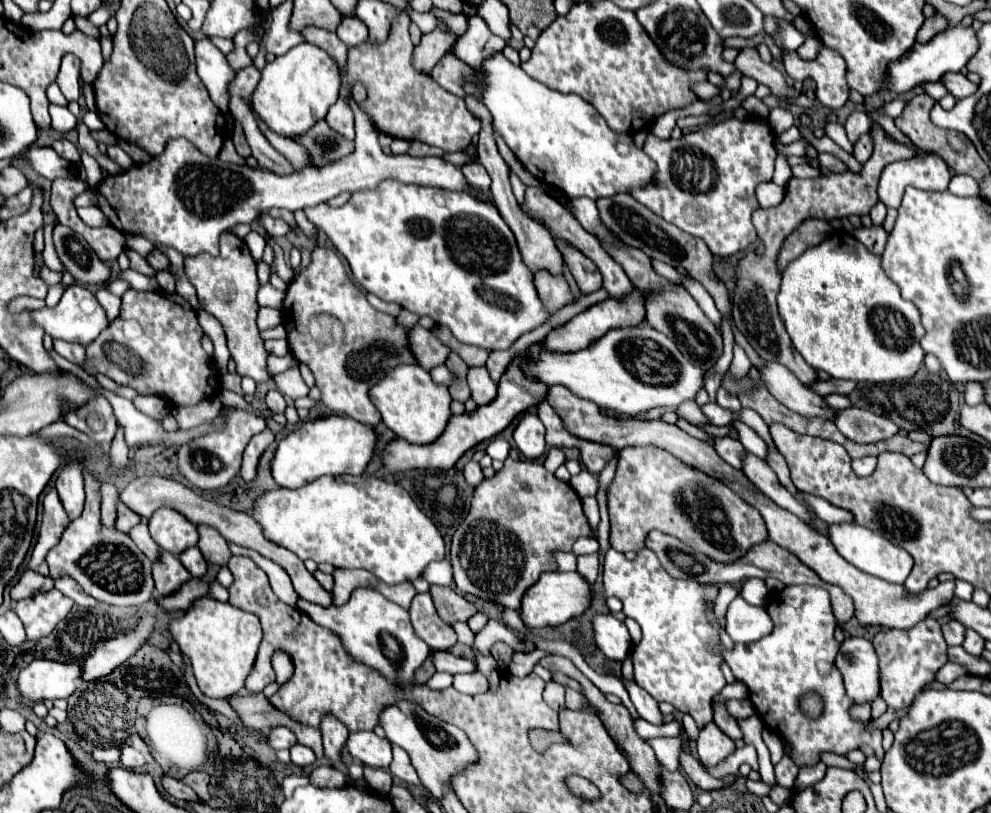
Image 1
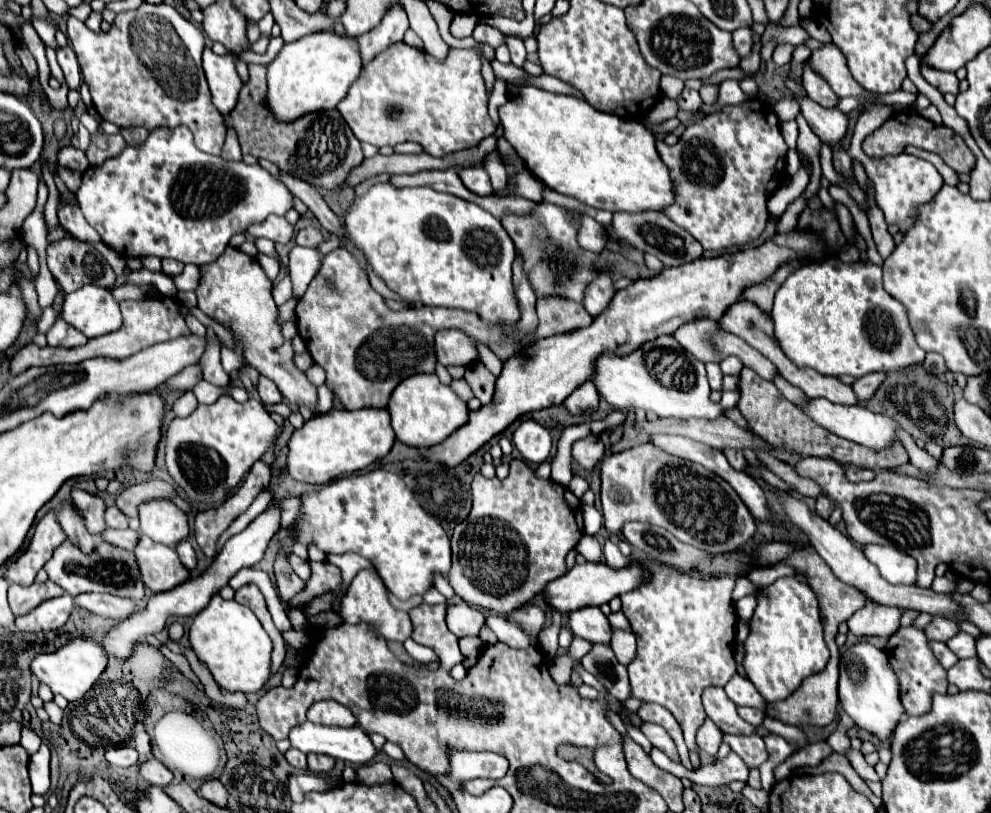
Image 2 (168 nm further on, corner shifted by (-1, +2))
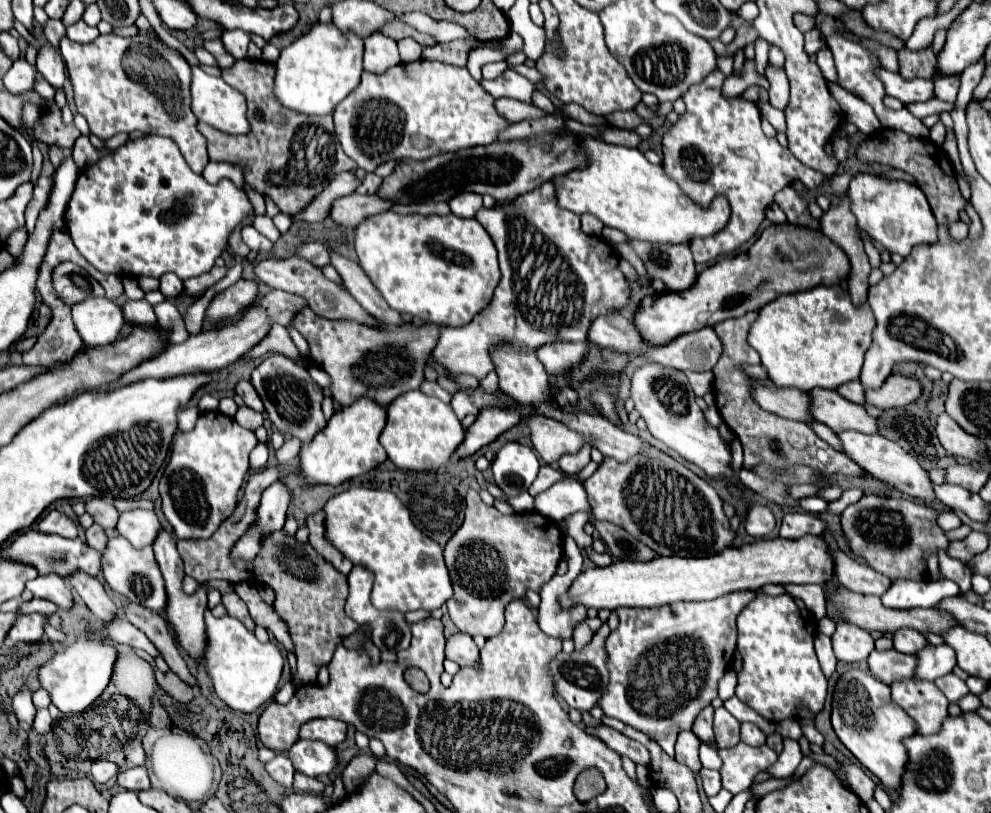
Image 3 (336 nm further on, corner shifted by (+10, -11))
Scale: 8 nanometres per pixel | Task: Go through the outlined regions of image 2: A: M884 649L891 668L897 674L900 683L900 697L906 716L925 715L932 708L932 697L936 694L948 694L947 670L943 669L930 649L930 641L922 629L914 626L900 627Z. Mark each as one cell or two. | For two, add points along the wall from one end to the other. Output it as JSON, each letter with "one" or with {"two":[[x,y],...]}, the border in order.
{"A":"one"}

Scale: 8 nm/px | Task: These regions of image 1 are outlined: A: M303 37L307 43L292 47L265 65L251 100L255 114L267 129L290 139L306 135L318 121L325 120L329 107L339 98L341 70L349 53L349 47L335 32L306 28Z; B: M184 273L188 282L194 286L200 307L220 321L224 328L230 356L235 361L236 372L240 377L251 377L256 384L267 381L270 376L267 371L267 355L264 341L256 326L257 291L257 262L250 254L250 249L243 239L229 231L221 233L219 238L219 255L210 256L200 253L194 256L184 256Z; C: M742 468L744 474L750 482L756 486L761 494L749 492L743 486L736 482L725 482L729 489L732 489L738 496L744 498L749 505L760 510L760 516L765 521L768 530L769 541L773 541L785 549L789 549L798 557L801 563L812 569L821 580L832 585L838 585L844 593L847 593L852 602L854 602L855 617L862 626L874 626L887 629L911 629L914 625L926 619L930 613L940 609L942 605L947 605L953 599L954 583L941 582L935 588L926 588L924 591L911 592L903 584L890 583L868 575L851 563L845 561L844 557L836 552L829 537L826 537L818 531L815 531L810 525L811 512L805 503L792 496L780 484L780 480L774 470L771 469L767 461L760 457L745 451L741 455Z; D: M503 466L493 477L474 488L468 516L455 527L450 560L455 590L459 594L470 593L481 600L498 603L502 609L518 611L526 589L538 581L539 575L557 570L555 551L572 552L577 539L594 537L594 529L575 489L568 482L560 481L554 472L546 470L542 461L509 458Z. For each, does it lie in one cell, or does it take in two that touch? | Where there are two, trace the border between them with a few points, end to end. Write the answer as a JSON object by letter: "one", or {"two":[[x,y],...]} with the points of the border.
{"A":{"two":[[307,42],[324,51],[340,70]]},"B":"one","C":{"two":[[761,494],[785,508],[808,523]]},"D":"one"}

